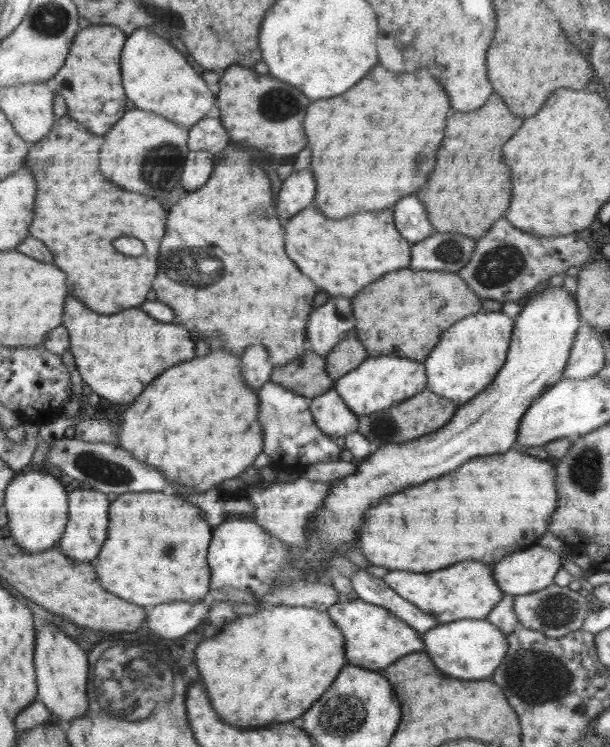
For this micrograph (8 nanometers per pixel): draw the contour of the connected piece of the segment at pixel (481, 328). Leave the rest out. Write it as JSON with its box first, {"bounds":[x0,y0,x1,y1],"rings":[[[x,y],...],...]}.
{"bounds":[424,310,514,407],"rings":[[[502,310],[478,312],[456,322],[442,334],[442,340],[424,362],[428,376],[426,388],[442,398],[448,398],[457,407],[472,400],[494,380],[506,361],[513,329],[514,320]]]}

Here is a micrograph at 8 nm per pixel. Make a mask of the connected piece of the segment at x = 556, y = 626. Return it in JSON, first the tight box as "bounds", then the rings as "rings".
{"bounds":[514,584,592,639],"rings":[[[551,584],[548,588],[539,591],[514,597],[514,614],[521,626],[542,631],[544,636],[553,639],[580,629],[584,619],[592,609],[590,595],[556,584]]]}

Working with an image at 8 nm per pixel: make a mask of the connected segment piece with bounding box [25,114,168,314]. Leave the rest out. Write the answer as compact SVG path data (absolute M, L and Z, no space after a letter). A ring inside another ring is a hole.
M66 114L54 121L44 138L31 145L25 162L38 182L38 194L30 234L48 246L56 266L68 274L66 286L70 296L82 300L94 312L116 314L140 306L152 290L168 212L156 198L126 192L98 172L84 172L80 176L80 168L74 160L80 162L80 166L98 164L102 142L102 136L84 130L84 126ZM120 236L140 238L146 252L140 258L120 258L120 252L112 248L112 242Z

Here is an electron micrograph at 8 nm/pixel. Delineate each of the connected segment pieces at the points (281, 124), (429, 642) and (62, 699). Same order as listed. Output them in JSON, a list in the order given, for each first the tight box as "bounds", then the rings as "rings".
[{"bounds":[215,65,310,156],"rings":[[[230,65],[220,73],[215,97],[229,142],[242,143],[276,156],[296,155],[308,145],[302,122],[310,100],[300,90],[286,86],[286,82],[274,80],[269,74],[256,73],[254,68]]]},{"bounds":[422,619,508,680],"rings":[[[456,619],[454,622],[439,624],[436,628],[424,632],[422,636],[426,646],[424,652],[430,654],[435,667],[454,678],[464,680],[488,679],[508,652],[507,634],[486,619]]]},{"bounds":[34,622,90,730],"rings":[[[52,622],[38,624],[35,630],[34,664],[36,664],[35,676],[37,677],[37,697],[35,701],[44,704],[66,730],[72,719],[82,717],[88,709],[86,692],[88,672],[90,672],[88,652],[84,651]]]}]

